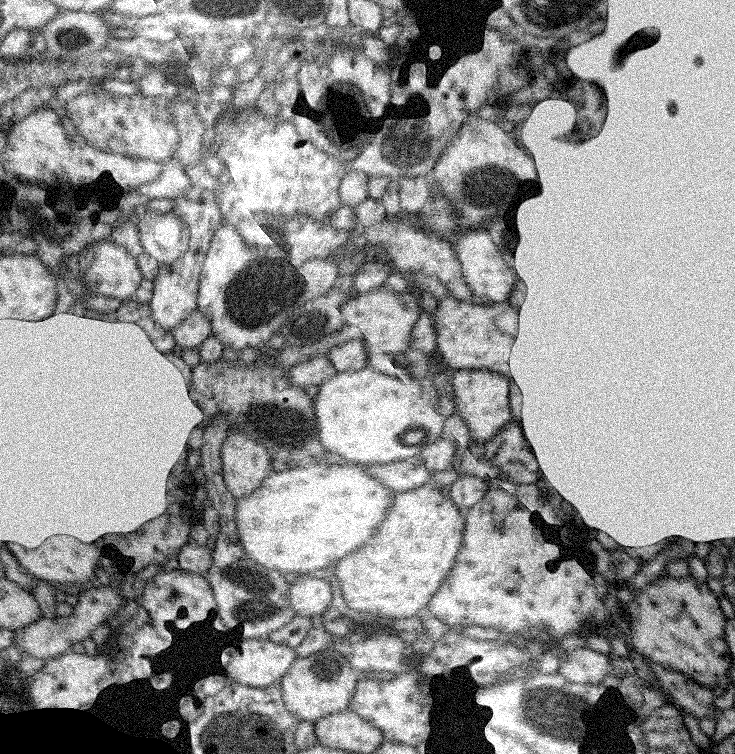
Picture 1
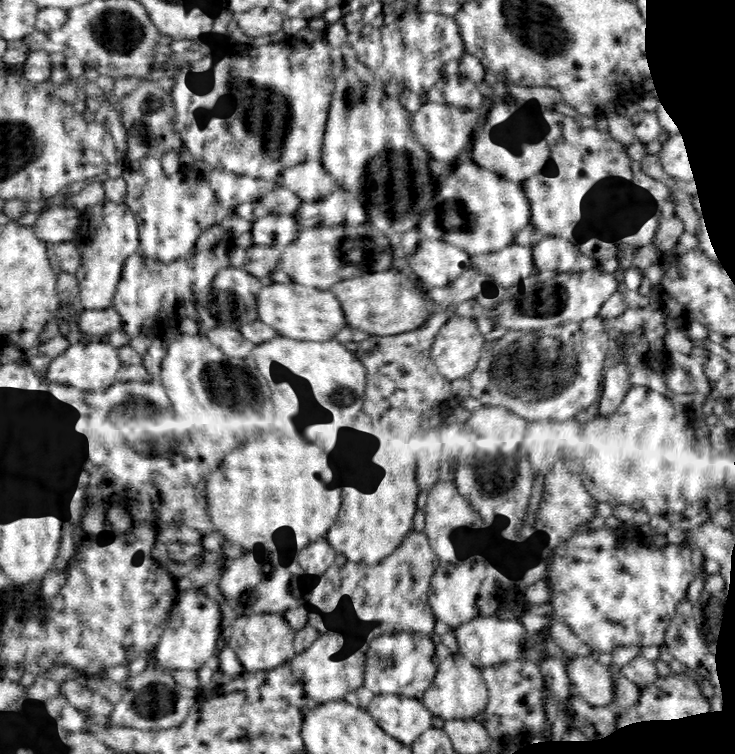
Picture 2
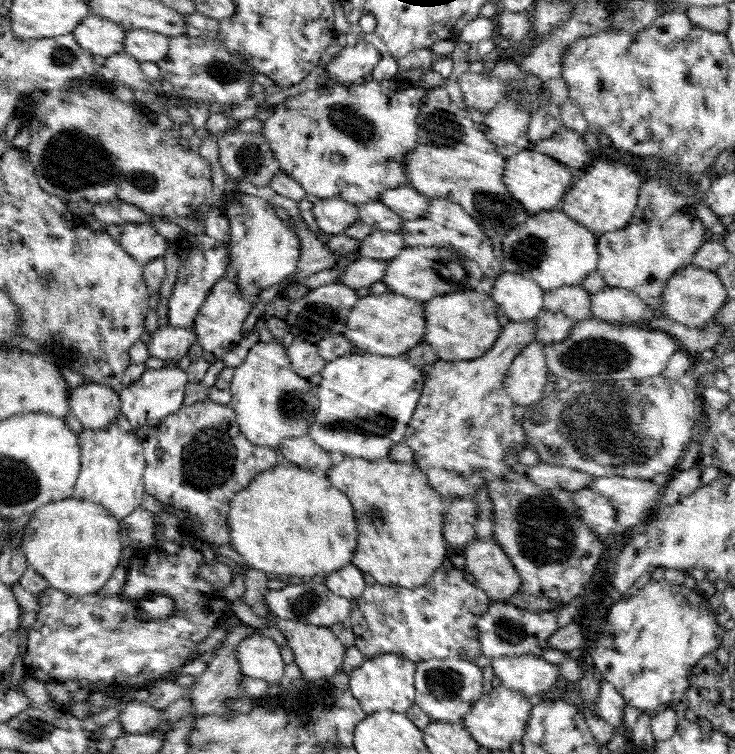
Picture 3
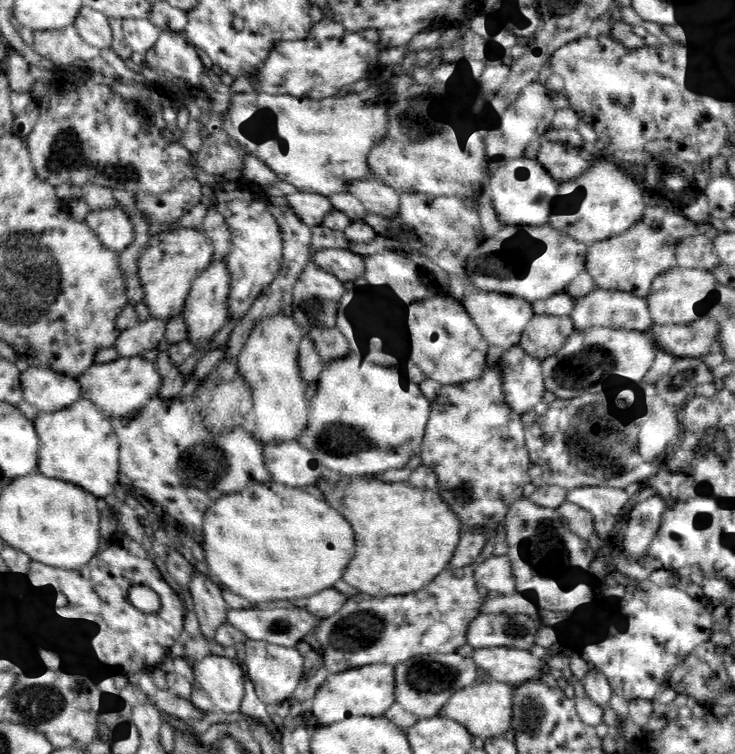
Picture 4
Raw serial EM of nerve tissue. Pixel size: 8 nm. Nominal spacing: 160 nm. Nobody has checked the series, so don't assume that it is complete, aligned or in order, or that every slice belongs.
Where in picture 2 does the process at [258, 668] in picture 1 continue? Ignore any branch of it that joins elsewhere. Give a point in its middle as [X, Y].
[263, 641]

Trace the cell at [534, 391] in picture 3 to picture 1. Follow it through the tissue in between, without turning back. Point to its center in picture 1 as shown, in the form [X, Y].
[483, 398]

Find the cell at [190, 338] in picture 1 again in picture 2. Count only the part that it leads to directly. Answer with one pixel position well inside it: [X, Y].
[92, 323]

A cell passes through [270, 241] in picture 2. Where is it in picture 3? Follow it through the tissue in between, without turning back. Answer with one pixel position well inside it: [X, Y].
[384, 245]

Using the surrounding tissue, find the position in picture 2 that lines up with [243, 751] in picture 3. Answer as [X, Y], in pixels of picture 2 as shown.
[172, 749]

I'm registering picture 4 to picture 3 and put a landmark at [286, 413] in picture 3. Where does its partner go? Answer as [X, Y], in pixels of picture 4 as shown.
[298, 426]

